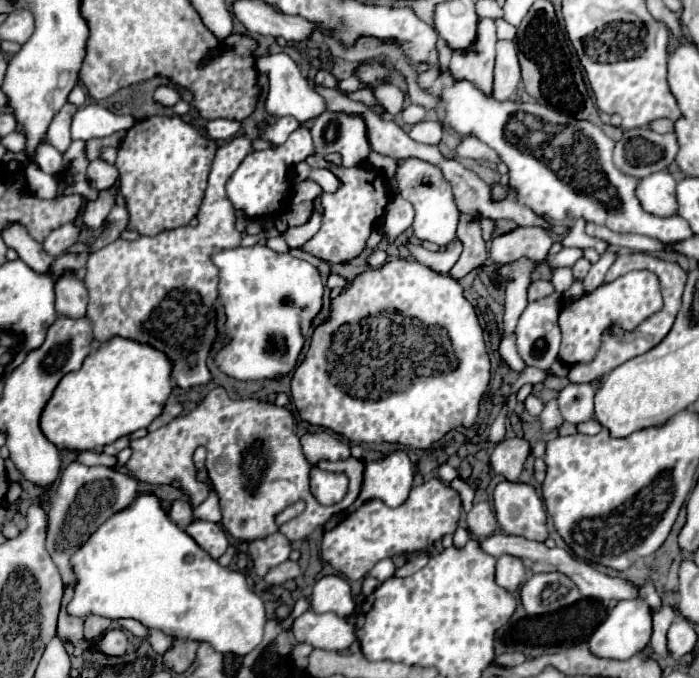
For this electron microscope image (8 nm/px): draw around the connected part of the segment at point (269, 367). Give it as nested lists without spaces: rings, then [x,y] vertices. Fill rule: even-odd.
[[[264,245],[254,247],[238,247],[220,251],[212,257],[216,267],[220,269],[220,301],[226,311],[226,333],[230,343],[218,353],[218,367],[240,381],[256,381],[256,379],[272,379],[290,373],[296,367],[298,355],[306,343],[306,333],[310,329],[310,321],[322,307],[324,283],[320,279],[318,269],[302,259],[292,257],[290,253],[276,253]]]

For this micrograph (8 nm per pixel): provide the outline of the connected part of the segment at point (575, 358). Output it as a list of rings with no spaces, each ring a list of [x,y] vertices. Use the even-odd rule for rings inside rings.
[[[638,269],[630,271],[610,283],[602,283],[590,293],[584,293],[580,299],[572,303],[562,303],[558,323],[562,331],[562,345],[560,345],[560,361],[568,367],[590,363],[602,345],[602,333],[612,327],[620,327],[624,331],[634,331],[644,319],[652,317],[662,309],[662,293],[660,281],[652,271]]]

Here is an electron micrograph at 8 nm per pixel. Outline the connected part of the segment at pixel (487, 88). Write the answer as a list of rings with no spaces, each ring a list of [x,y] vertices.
[[[480,19],[478,39],[468,53],[454,51],[450,61],[450,73],[454,79],[470,81],[484,95],[492,95],[492,71],[496,55],[496,27],[494,19]]]

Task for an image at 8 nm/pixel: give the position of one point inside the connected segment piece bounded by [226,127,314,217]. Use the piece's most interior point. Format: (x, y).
(261, 186)

